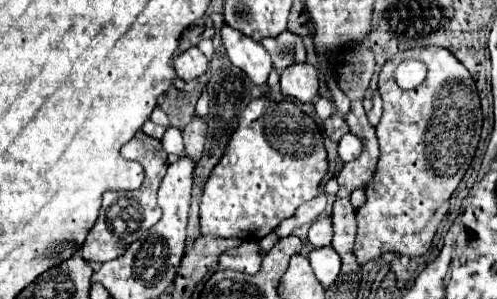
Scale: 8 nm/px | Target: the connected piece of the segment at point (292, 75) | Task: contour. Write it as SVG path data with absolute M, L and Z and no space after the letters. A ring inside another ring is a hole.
M309 63L291 65L281 73L281 93L285 97L293 97L301 103L313 103L319 89L317 69Z

